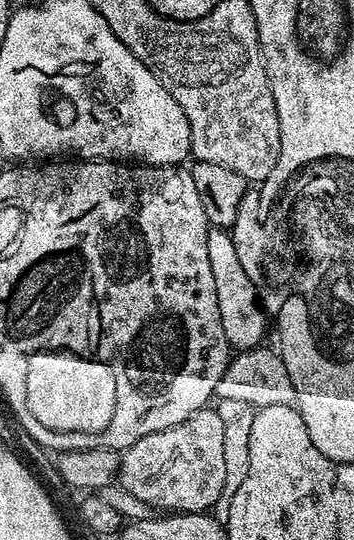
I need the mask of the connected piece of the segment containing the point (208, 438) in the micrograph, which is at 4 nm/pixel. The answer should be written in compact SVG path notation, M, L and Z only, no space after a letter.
M206 408L187 416L187 420L183 420L183 424L175 424L175 428L163 428L163 432L151 432L151 436L135 440L135 444L120 455L119 484L131 492L131 496L143 500L143 504L157 512L199 514L212 511L223 492L223 480L227 480L223 457L224 427L225 418L217 415L213 408Z

